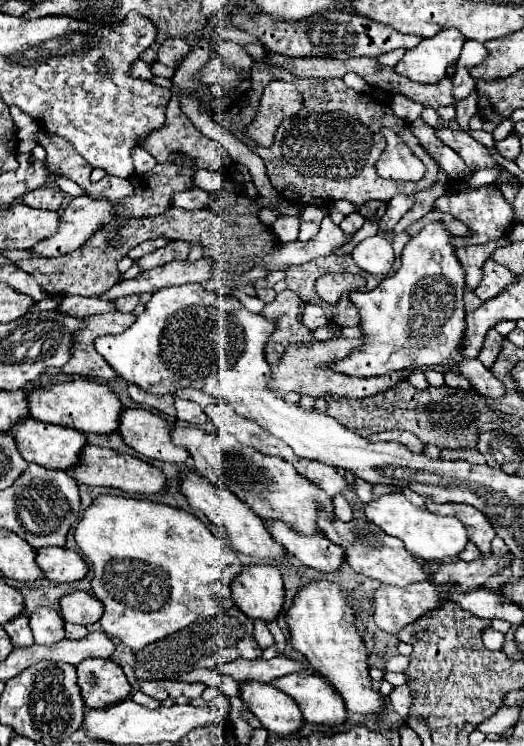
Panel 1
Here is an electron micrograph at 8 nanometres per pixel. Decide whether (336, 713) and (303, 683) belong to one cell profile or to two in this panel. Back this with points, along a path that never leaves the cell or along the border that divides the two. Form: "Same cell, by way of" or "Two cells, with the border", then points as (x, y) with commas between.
Same cell, by way of (323, 697)

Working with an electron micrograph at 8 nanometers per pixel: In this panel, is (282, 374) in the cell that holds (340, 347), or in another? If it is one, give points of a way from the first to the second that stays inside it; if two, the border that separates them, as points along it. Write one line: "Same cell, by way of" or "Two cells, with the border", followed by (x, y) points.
Same cell, by way of (302, 356)

